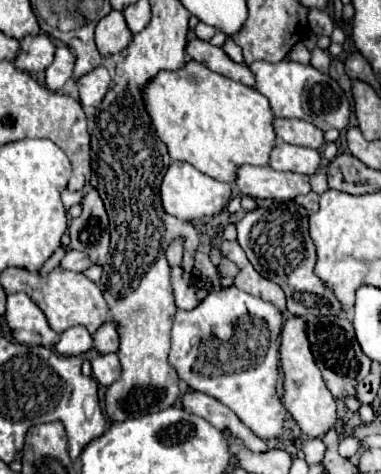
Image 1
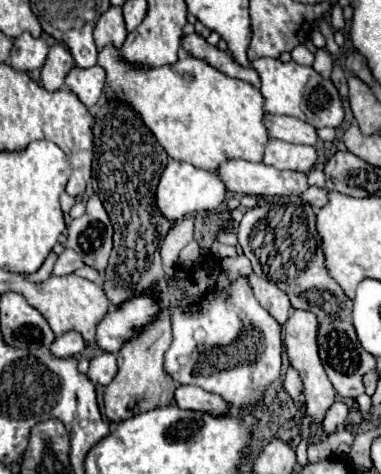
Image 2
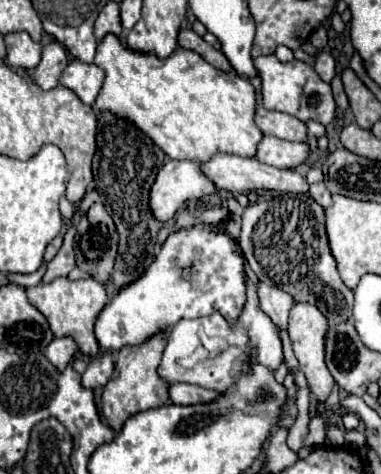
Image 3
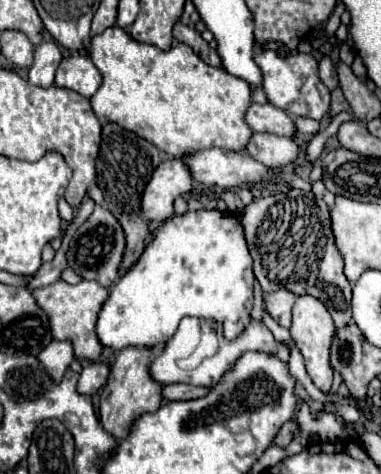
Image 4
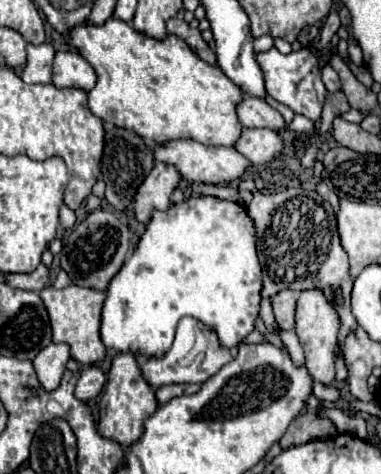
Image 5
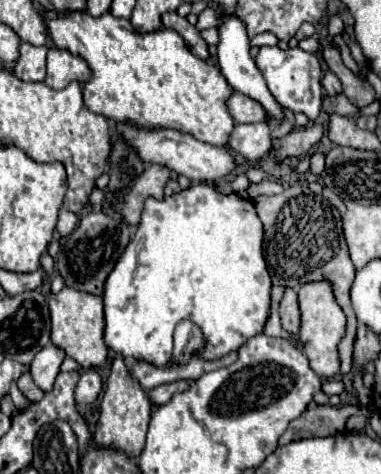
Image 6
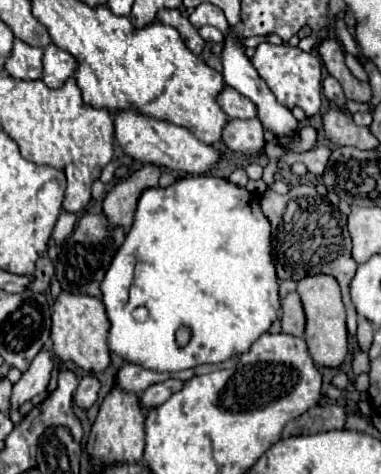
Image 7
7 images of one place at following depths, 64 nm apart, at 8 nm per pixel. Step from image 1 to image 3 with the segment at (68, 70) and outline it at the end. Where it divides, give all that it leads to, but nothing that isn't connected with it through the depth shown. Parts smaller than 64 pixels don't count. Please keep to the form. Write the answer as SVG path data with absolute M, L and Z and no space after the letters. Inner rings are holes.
M54 40L42 48L44 48L44 52L42 52L40 64L34 68L34 82L42 90L50 90L50 88L58 86L58 78L60 78L62 70L66 68L66 64L70 62L70 56L68 56L66 48Z

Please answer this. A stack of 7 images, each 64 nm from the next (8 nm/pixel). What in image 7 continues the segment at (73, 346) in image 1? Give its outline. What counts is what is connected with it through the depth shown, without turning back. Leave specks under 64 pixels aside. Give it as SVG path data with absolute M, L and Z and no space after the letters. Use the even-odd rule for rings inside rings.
M42 350L42 352L32 360L32 364L28 366L28 370L20 376L20 380L14 384L12 396L10 396L12 410L18 410L24 402L32 400L36 394L40 394L40 392L46 390L52 368L54 368L52 354L46 352L46 350Z

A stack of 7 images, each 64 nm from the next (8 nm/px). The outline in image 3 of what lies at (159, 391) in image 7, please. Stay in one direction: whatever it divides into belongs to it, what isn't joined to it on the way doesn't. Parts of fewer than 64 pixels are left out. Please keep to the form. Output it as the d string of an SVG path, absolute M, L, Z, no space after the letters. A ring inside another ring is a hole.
M170 384L170 400L174 404L200 404L200 402L210 402L214 400L218 394L200 386L192 386L192 384Z

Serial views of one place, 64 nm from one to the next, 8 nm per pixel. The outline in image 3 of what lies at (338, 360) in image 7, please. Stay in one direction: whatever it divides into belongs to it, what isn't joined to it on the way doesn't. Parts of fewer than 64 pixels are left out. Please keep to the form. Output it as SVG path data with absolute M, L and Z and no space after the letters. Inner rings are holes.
M296 302L290 310L290 324L288 324L288 332L290 332L290 340L294 346L294 354L298 358L300 370L304 372L310 390L316 394L318 402L324 402L334 386L332 374L326 368L326 360L324 360L324 336L328 334L328 320L326 316L316 308L316 304L300 304Z

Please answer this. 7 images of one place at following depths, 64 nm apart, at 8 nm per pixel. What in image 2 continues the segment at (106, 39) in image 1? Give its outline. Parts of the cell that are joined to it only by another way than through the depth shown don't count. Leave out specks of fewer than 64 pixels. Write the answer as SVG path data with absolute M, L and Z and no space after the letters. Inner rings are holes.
M110 6L108 12L104 12L104 16L100 16L100 20L96 22L94 42L100 50L108 44L120 48L126 40L126 34L128 32L126 32L126 26L124 26L122 8L120 6Z

